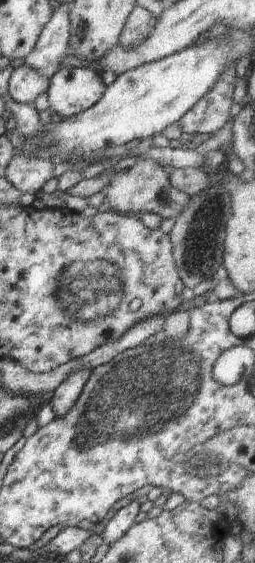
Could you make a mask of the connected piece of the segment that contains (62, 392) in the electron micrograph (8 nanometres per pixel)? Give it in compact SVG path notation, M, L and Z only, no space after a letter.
M80 366L53 391L53 396L48 403L53 408L55 418L62 418L68 414L70 408L78 400L86 381L90 378L90 373L91 370L88 370L86 366Z

